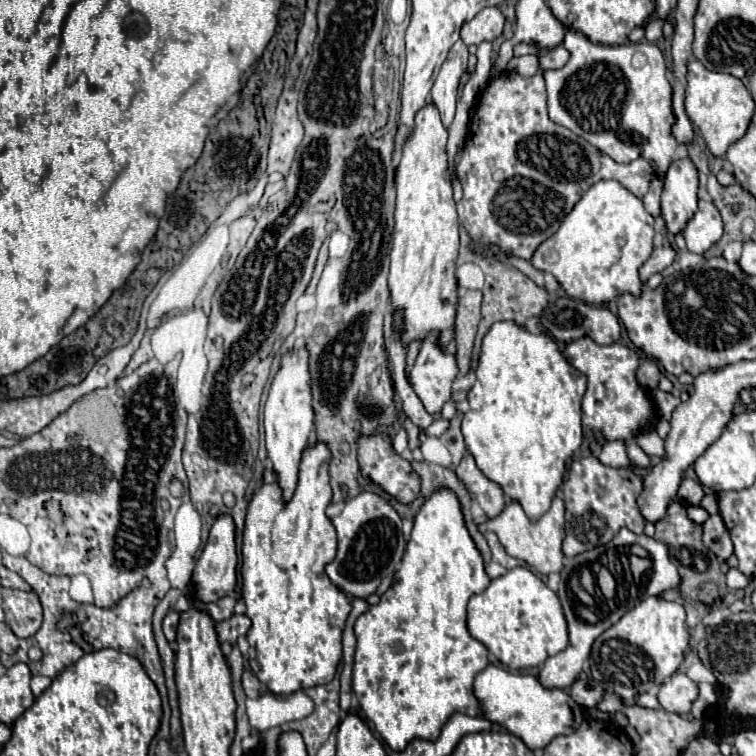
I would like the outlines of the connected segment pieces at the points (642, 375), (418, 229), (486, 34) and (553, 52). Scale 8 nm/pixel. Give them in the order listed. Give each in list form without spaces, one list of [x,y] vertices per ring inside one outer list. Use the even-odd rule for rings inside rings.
[[[644,359],[642,365],[638,367],[638,381],[640,385],[644,385],[646,389],[658,389],[658,381],[660,381],[660,369],[652,359]]]
[[[428,103],[418,111],[416,117],[416,127],[412,137],[404,143],[402,147],[402,159],[396,171],[396,211],[394,211],[394,243],[392,243],[392,251],[390,251],[390,277],[388,277],[388,289],[390,289],[390,303],[392,303],[392,311],[394,313],[402,313],[402,343],[408,345],[414,339],[424,339],[430,331],[438,331],[438,345],[448,351],[452,347],[452,333],[454,333],[454,317],[456,317],[456,307],[458,307],[458,293],[456,293],[456,257],[458,257],[458,215],[456,215],[456,203],[452,199],[452,181],[448,175],[448,161],[446,161],[446,139],[448,139],[448,131],[440,121],[440,113],[438,109]]]
[[[498,7],[482,9],[472,21],[466,21],[460,29],[460,39],[466,45],[480,45],[482,41],[494,41],[502,35],[504,15]]]
[[[558,45],[554,49],[546,49],[538,53],[538,59],[544,69],[560,69],[568,61],[568,51],[564,49],[564,45]]]

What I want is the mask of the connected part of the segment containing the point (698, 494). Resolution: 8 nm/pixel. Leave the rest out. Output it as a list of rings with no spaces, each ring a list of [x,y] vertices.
[[[684,477],[682,485],[680,485],[680,491],[678,491],[678,497],[688,503],[688,505],[700,505],[700,499],[704,497],[704,491],[702,491],[702,485],[698,481],[692,481],[688,477]]]

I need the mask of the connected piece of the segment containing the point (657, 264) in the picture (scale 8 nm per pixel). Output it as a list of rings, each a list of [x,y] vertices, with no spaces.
[[[658,247],[658,249],[654,249],[652,255],[650,255],[650,259],[648,259],[648,261],[642,265],[642,269],[640,269],[642,281],[646,283],[646,279],[648,279],[650,275],[662,273],[662,271],[674,261],[674,257],[676,257],[676,251],[674,251],[672,247]]]

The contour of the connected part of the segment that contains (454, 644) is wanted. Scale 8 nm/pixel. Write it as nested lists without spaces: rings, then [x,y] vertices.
[[[440,489],[436,491],[424,505],[422,509],[418,511],[416,519],[414,519],[414,529],[412,529],[412,537],[410,537],[410,543],[406,547],[406,553],[402,557],[402,565],[398,569],[398,573],[394,575],[394,583],[392,587],[382,595],[380,603],[370,607],[364,615],[358,617],[356,625],[354,625],[354,635],[356,635],[356,653],[354,653],[354,669],[352,669],[352,691],[354,695],[358,697],[360,701],[360,707],[362,711],[366,713],[366,719],[374,725],[374,729],[380,733],[380,737],[384,739],[384,743],[390,745],[392,751],[404,751],[406,745],[412,741],[412,739],[428,739],[428,741],[436,741],[440,731],[442,731],[442,725],[454,715],[454,713],[464,713],[464,715],[470,715],[470,717],[484,717],[482,713],[482,705],[480,705],[480,699],[474,697],[474,677],[486,669],[488,665],[488,649],[476,641],[468,629],[466,629],[466,605],[468,605],[468,599],[476,593],[482,593],[490,583],[490,577],[486,575],[484,571],[484,561],[480,557],[480,551],[476,549],[472,537],[468,535],[466,527],[464,527],[464,517],[462,517],[462,511],[460,511],[460,503],[456,499],[456,495],[450,491],[450,489]]]

